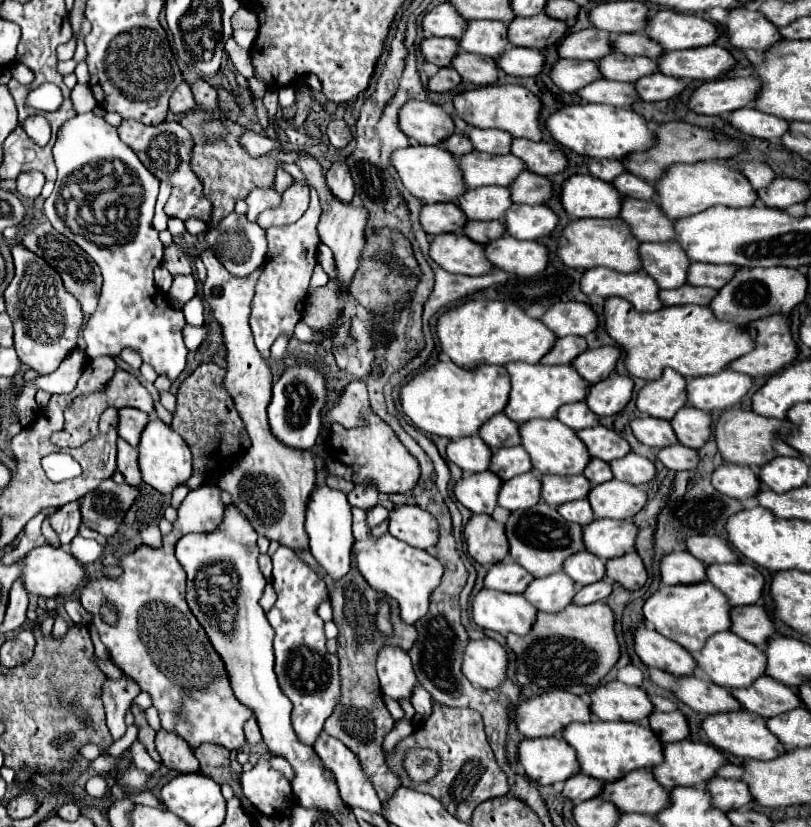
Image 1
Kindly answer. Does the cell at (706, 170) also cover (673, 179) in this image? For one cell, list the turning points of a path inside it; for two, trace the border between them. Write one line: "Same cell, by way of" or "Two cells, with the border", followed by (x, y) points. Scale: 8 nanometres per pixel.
Same cell, by way of (677, 181)

